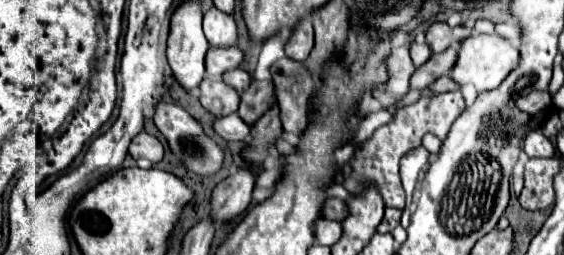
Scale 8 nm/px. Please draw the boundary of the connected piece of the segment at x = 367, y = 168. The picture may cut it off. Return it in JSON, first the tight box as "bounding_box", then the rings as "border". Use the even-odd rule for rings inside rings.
{"bounding_box":[343,92,465,210],"border":[[[445,92],[445,94],[435,94],[433,98],[421,98],[415,104],[403,106],[395,112],[393,120],[385,126],[381,126],[371,140],[367,140],[361,148],[355,150],[353,158],[349,160],[351,172],[349,176],[345,176],[343,186],[351,192],[351,194],[361,194],[365,192],[365,186],[375,186],[379,190],[379,194],[383,196],[385,206],[393,206],[403,210],[405,208],[405,190],[401,186],[401,178],[399,178],[399,162],[401,158],[421,146],[421,140],[427,132],[445,138],[449,134],[451,124],[455,122],[455,118],[465,110],[465,102],[461,92]]]}

